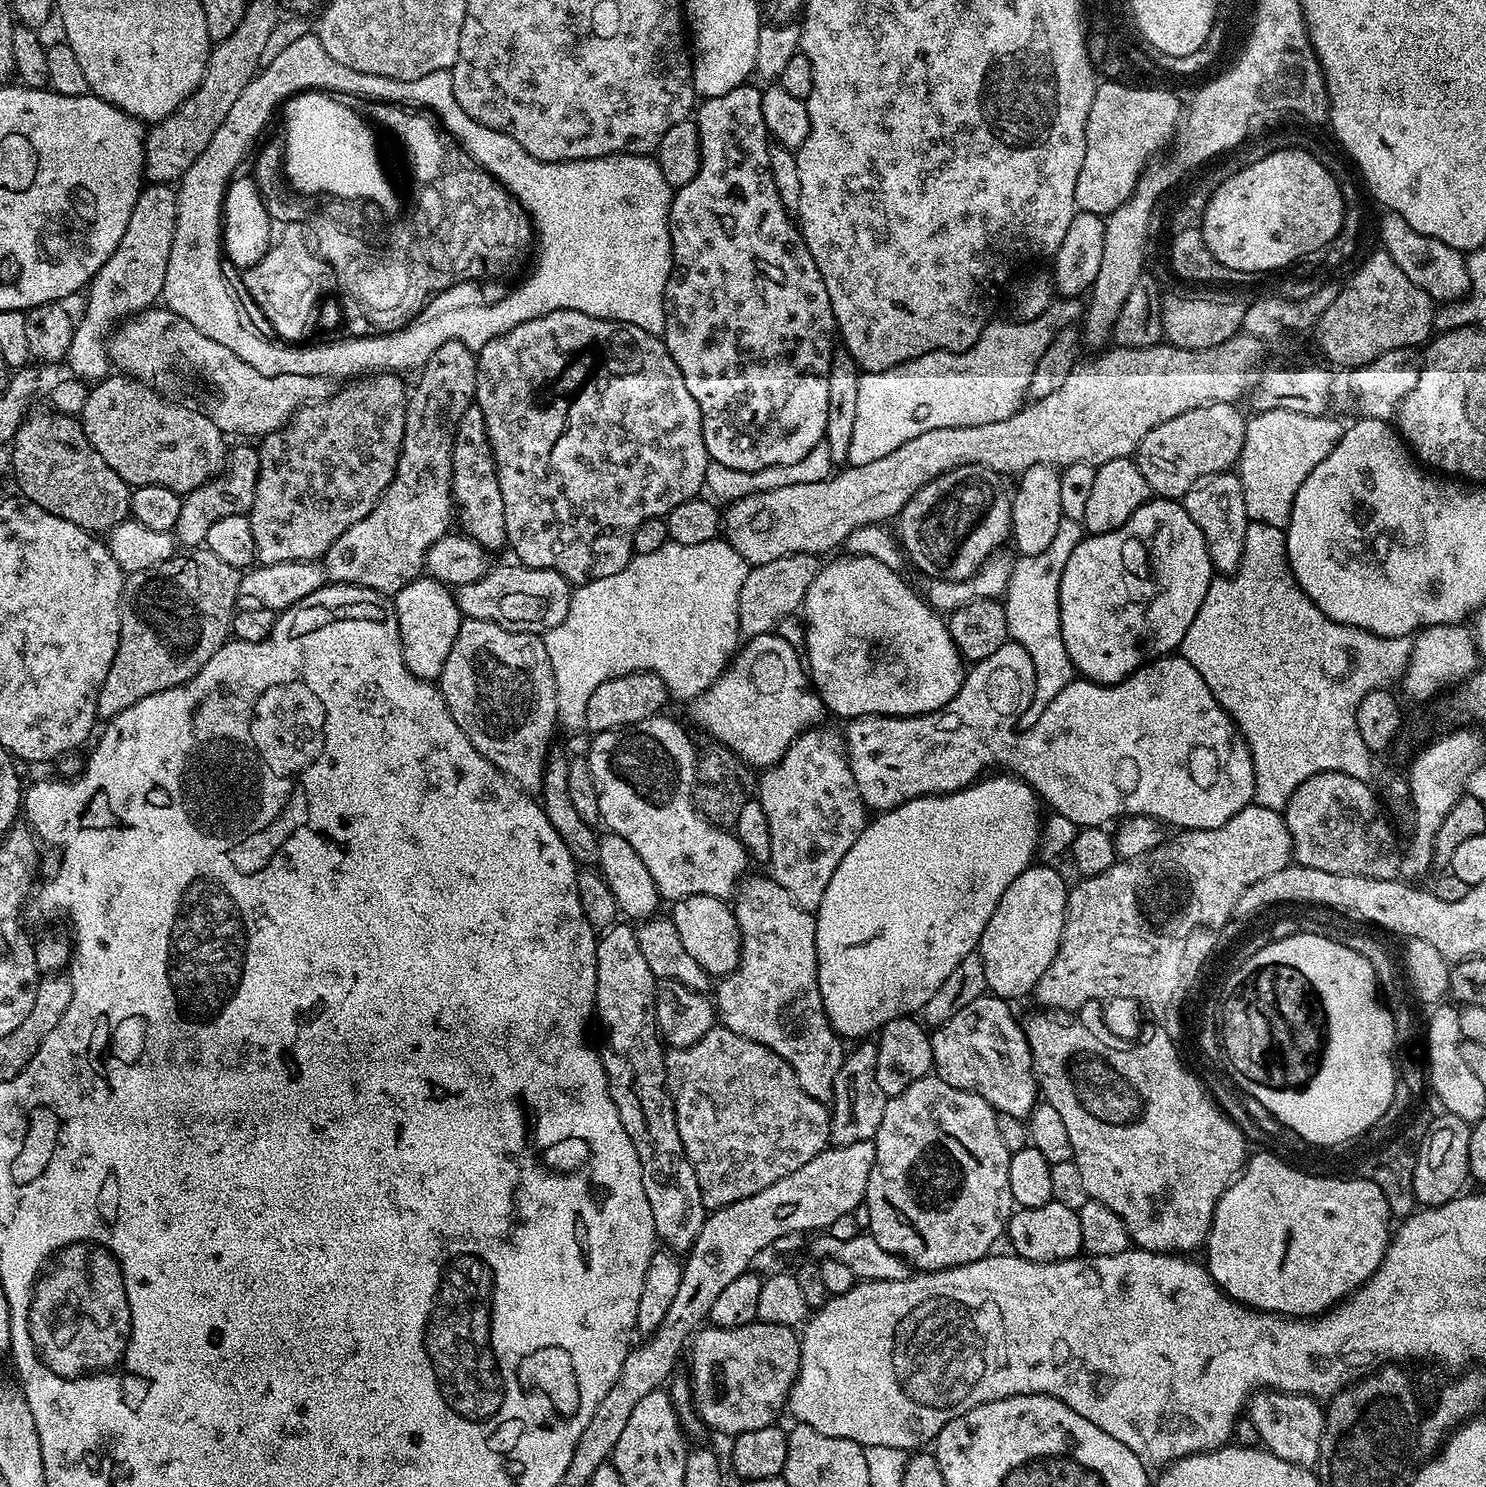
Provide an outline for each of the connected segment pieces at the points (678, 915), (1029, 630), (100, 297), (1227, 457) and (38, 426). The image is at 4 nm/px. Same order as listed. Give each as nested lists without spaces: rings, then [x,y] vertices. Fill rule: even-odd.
[[[690,894],[686,898],[675,901],[671,905],[670,918],[674,922],[674,930],[678,930],[678,938],[682,938],[682,946],[686,946],[690,958],[694,958],[694,962],[698,962],[698,966],[702,966],[702,970],[706,970],[709,977],[723,978],[729,976],[731,972],[735,972],[740,964],[740,931],[738,930],[738,922],[736,921],[736,913],[731,907],[728,908],[723,899],[719,896],[711,896],[710,894]]]
[[[1050,549],[1033,556],[1021,555],[1012,565],[1008,590],[1002,597],[1009,637],[1015,643],[1021,644],[1026,654],[1030,654],[1030,662],[1034,662],[1036,671],[1036,697],[1032,699],[1032,705],[1022,718],[1025,725],[1038,722],[1042,710],[1046,710],[1046,706],[1056,697],[1058,690],[1065,688],[1074,679],[1074,669],[1066,654],[1066,646],[1062,642],[1062,622],[1058,602],[1062,570],[1066,570],[1066,562],[1056,560]],[[1032,595],[1036,597],[1029,602],[1028,608],[1020,608],[1016,596],[1024,600]]]
[[[170,184],[141,187],[138,202],[134,202],[134,211],[130,213],[130,222],[126,222],[122,242],[118,242],[114,254],[106,258],[102,270],[98,270],[88,285],[88,305],[84,308],[84,317],[81,320],[79,317],[75,325],[66,357],[68,372],[77,380],[95,382],[109,375],[109,341],[107,338],[104,340],[106,332],[110,332],[117,322],[135,317],[137,312],[153,307],[161,299],[166,282],[166,262],[170,262],[170,246],[174,246],[178,214],[176,193],[177,189]]]
[[[1204,404],[1154,426],[1134,453],[1149,489],[1160,498],[1183,498],[1198,478],[1229,471],[1239,461],[1246,438],[1246,416],[1238,409],[1236,404]]]
[[[47,410],[33,411],[22,421],[10,441],[12,472],[23,499],[74,522],[93,534],[107,534],[118,522],[129,519],[132,488],[90,446],[84,428],[75,415]]]

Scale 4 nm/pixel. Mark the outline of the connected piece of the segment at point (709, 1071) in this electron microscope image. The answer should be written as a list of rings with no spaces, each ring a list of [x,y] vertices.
[[[714,1026],[702,1034],[702,1038],[694,1046],[685,1048],[668,1048],[664,1057],[668,1092],[672,1096],[672,1105],[678,1126],[678,1138],[682,1138],[682,1146],[686,1150],[686,1158],[690,1158],[690,1166],[694,1166],[694,1174],[698,1178],[698,1186],[702,1190],[702,1202],[705,1209],[725,1208],[734,1202],[742,1202],[742,1198],[750,1198],[750,1194],[758,1194],[758,1190],[766,1190],[766,1186],[774,1186],[778,1178],[786,1178],[786,1174],[794,1174],[801,1166],[806,1166],[810,1158],[823,1152],[830,1144],[830,1108],[825,1101],[810,1098],[798,1082],[794,1070],[774,1050],[754,1042],[750,1038],[742,1038],[742,1034],[734,1034],[734,1030],[723,1026]]]

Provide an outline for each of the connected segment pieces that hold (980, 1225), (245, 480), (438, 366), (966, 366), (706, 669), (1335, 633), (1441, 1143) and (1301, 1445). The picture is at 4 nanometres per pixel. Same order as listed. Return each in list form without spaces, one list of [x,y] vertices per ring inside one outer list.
[[[935,1074],[923,1076],[902,1094],[889,1096],[876,1135],[874,1170],[864,1203],[870,1206],[867,1231],[886,1250],[902,1256],[913,1269],[937,1272],[989,1255],[996,1239],[1005,1235],[1014,1205],[1010,1194],[1010,1153],[998,1138],[997,1111],[978,1094],[942,1082]]]
[[[240,442],[236,449],[230,452],[230,467],[211,482],[195,488],[182,499],[182,514],[178,514],[178,522],[174,529],[176,543],[181,549],[195,550],[204,544],[206,534],[218,518],[227,516],[243,516],[252,510],[254,490],[260,473],[258,452],[248,442]]]
[[[451,340],[450,342],[442,342],[442,346],[438,346],[438,350],[434,350],[434,354],[430,354],[430,358],[419,369],[416,380],[416,389],[411,389],[408,398],[408,409],[406,410],[406,430],[402,438],[402,450],[398,458],[398,466],[394,478],[390,482],[390,486],[382,494],[380,501],[374,506],[374,510],[370,510],[370,514],[366,518],[362,518],[362,522],[354,522],[354,526],[350,526],[350,530],[346,530],[346,534],[342,534],[330,546],[330,550],[324,557],[322,563],[327,579],[338,584],[356,584],[360,588],[369,588],[375,592],[383,592],[385,596],[395,597],[397,592],[402,590],[402,586],[406,586],[409,582],[417,579],[424,572],[424,559],[430,550],[430,546],[434,546],[434,542],[438,542],[438,538],[449,535],[451,524],[454,524],[454,501],[452,498],[452,443],[456,437],[456,424],[462,418],[462,414],[466,414],[466,410],[473,403],[476,395],[476,352],[468,348],[462,342]]]
[[[1056,298],[1046,312],[1033,320],[993,319],[981,330],[974,346],[965,352],[931,352],[890,370],[864,372],[858,382],[858,415],[854,422],[854,438],[850,438],[848,464],[866,466],[866,462],[886,458],[890,450],[898,450],[902,442],[910,442],[910,438],[918,438],[918,434],[926,434],[926,430],[942,430],[942,426],[986,426],[1010,418],[1025,403],[1034,366],[1051,340],[1061,329],[1075,325],[1081,316],[1079,299]]]
[[[723,538],[698,542],[698,546],[667,542],[652,554],[633,555],[630,563],[610,578],[579,585],[570,598],[566,618],[542,636],[554,670],[557,725],[568,732],[583,733],[590,694],[602,682],[631,672],[652,672],[662,678],[673,701],[691,702],[701,696],[722,675],[741,643],[738,594],[749,567],[742,554]]]
[[[1255,522],[1249,523],[1246,530],[1246,542],[1244,543],[1244,549],[1242,550],[1242,562],[1236,573],[1224,574],[1219,578],[1213,579],[1212,584],[1206,590],[1206,598],[1202,598],[1202,606],[1198,606],[1198,614],[1194,614],[1194,622],[1190,622],[1190,630],[1186,630],[1186,638],[1182,638],[1180,647],[1178,649],[1179,655],[1186,658],[1186,662],[1190,662],[1190,666],[1194,666],[1194,670],[1198,670],[1198,674],[1202,674],[1202,682],[1206,682],[1206,686],[1210,686],[1210,690],[1214,694],[1214,698],[1218,703],[1226,710],[1226,714],[1230,714],[1230,718],[1236,724],[1236,729],[1244,735],[1244,740],[1248,744],[1248,749],[1252,755],[1252,761],[1254,762],[1254,800],[1255,803],[1260,804],[1264,808],[1269,808],[1275,812],[1280,812],[1288,803],[1290,798],[1294,794],[1294,790],[1298,790],[1298,786],[1302,786],[1302,782],[1306,782],[1308,778],[1314,778],[1316,774],[1322,774],[1323,772],[1341,772],[1342,774],[1350,774],[1350,778],[1358,778],[1359,780],[1371,781],[1372,777],[1372,760],[1374,760],[1373,753],[1369,752],[1366,742],[1362,742],[1362,734],[1358,734],[1358,706],[1362,702],[1362,698],[1366,698],[1366,694],[1370,694],[1374,690],[1379,688],[1391,689],[1397,682],[1400,682],[1404,677],[1404,672],[1407,670],[1407,664],[1410,662],[1412,652],[1413,641],[1406,636],[1379,636],[1373,632],[1367,632],[1364,628],[1355,628],[1349,624],[1339,624],[1331,620],[1324,611],[1320,609],[1318,605],[1314,603],[1307,594],[1300,589],[1299,584],[1296,582],[1295,576],[1292,574],[1291,568],[1288,566],[1288,542],[1286,539],[1286,532],[1284,528],[1278,526],[1270,526],[1269,524],[1257,524]]]
[[[1449,1114],[1440,1117],[1431,1117],[1426,1138],[1420,1144],[1420,1153],[1416,1156],[1414,1166],[1414,1194],[1417,1205],[1436,1208],[1439,1204],[1445,1204],[1455,1200],[1457,1196],[1465,1191],[1464,1183],[1470,1180],[1470,1124],[1462,1118]]]
[[[1272,1390],[1257,1395],[1251,1408],[1252,1428],[1260,1439],[1257,1441],[1269,1452],[1300,1468],[1311,1469],[1319,1461],[1325,1414],[1321,1401],[1310,1396],[1299,1396],[1297,1392]]]

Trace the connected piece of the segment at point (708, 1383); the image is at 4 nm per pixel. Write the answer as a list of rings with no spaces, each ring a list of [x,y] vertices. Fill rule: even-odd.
[[[757,1320],[754,1324],[737,1328],[704,1326],[691,1337],[692,1372],[690,1383],[694,1403],[701,1420],[709,1429],[721,1432],[727,1438],[735,1438],[750,1430],[762,1430],[779,1421],[780,1411],[785,1411],[788,1396],[800,1370],[800,1336],[796,1328],[768,1324]]]

